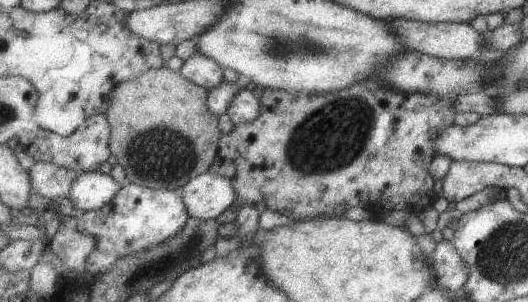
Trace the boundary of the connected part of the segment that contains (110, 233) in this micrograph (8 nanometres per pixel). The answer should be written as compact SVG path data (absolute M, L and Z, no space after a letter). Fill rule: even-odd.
M132 183L120 187L104 206L75 216L74 229L95 238L94 248L85 258L85 270L97 279L119 258L135 255L176 236L188 217L177 190L151 189Z

